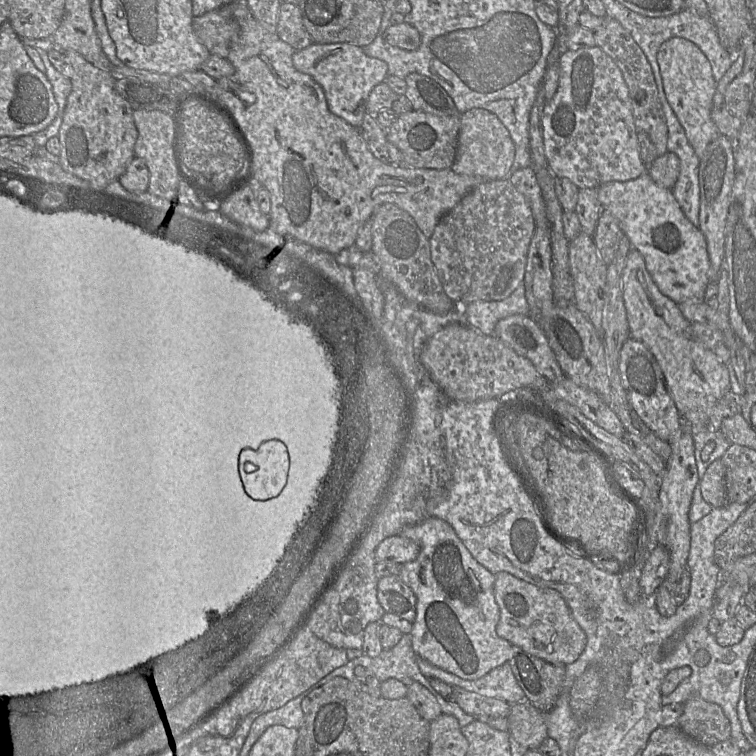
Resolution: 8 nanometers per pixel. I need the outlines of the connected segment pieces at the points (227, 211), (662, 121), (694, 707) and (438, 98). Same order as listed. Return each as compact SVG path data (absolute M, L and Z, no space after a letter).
M254 183L247 185L223 202L219 211L255 232L263 232L270 226L269 215L261 211L255 197Z
M606 16L603 24L594 32L596 45L610 56L621 70L628 86L632 115L637 132L648 135L656 148L657 157L664 155L668 143L668 126L662 104L658 96L652 67L641 49L619 21Z
M700 696L684 702L684 710L677 727L707 747L731 738L731 724L722 708Z
M411 73L405 78L405 82L406 97L414 110L440 116L460 114L451 96L433 79Z

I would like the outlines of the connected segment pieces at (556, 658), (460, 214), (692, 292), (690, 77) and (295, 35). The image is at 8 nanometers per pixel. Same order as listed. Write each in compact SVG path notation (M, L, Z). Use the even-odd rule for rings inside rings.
M508 572L495 575L494 596L500 609L500 620L496 627L497 635L520 647L525 652L554 665L574 663L586 647L586 635L575 621L571 610L562 595L552 588L539 588L533 584L514 577Z
M509 178L483 181L446 213L429 242L437 276L455 306L508 298L524 280L534 230L531 207Z
M646 171L636 179L608 182L600 186L597 189L597 196L603 209L608 210L616 218L632 248L641 253L648 272L663 295L676 304L686 300L705 300L710 269L707 242L701 230L684 215L672 190L657 185Z
M672 37L662 43L657 52L657 60L668 102L684 128L690 145L700 158L708 144L720 134L711 118L717 88L711 64L696 44L681 37Z
M281 3L277 21L277 35L295 51L302 50L313 43L307 32L298 5Z

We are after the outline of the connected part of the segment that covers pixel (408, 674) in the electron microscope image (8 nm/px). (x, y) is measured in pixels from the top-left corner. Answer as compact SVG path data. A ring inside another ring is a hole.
M411 633L403 634L399 643L390 650L383 650L382 653L375 658L361 655L352 660L349 660L345 665L333 670L328 674L327 682L335 677L344 677L351 681L356 687L360 688L363 692L370 694L371 696L378 698L381 697L380 684L389 679L394 678L404 682L406 685L412 682L418 682L426 687L430 692L434 692L434 689L429 683L429 678L425 677L417 664L417 655L413 651ZM361 666L367 669L368 675L364 678L359 678L354 674L355 667Z

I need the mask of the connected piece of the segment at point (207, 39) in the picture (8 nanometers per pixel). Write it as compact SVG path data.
M223 6L192 19L193 32L208 49L210 55L228 57L230 46L239 33L239 26L231 16L231 7Z

